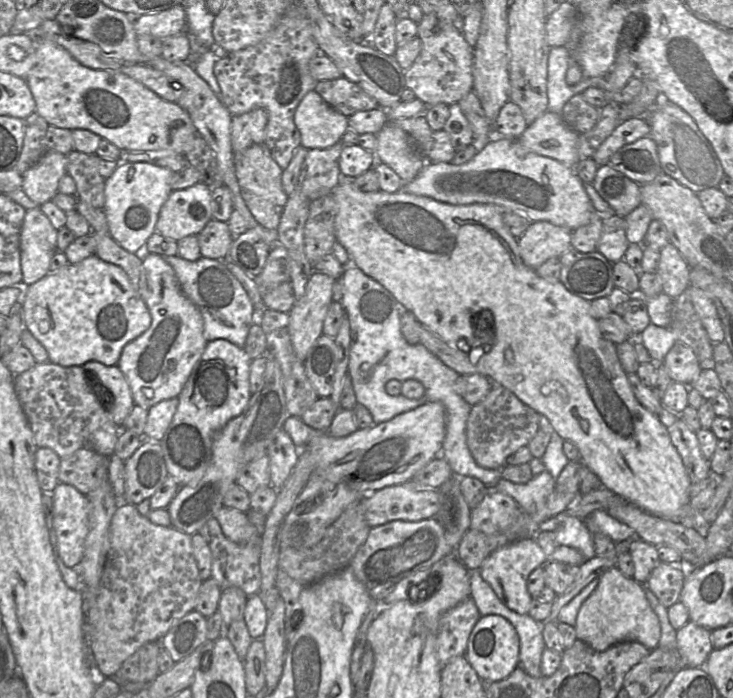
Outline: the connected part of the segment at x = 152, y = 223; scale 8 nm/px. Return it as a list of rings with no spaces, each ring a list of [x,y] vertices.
[[[120,162],[114,173],[105,179],[104,212],[111,237],[131,253],[145,246],[156,231],[159,212],[173,191],[171,170],[147,162]]]

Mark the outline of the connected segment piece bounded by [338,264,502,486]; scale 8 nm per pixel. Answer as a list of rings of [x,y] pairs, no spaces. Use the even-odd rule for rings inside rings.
[[[353,264],[345,266],[344,272],[338,280],[340,280],[343,288],[340,303],[350,324],[350,355],[347,373],[351,377],[357,403],[362,404],[370,411],[374,424],[386,422],[399,414],[424,404],[426,401],[441,403],[445,409],[445,436],[441,456],[448,462],[455,476],[471,476],[479,479],[486,486],[495,485],[502,478],[501,469],[487,469],[479,466],[467,445],[466,424],[472,407],[454,389],[459,374],[446,366],[422,344],[412,345],[405,340],[400,329],[400,320],[404,309],[380,283],[364,274]],[[408,379],[417,380],[424,386],[424,397],[409,399],[402,394],[391,396],[385,391],[385,385],[388,381],[398,380],[403,382]]]

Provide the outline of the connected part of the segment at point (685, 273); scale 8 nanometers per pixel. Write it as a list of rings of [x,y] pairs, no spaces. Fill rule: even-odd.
[[[670,242],[660,250],[657,275],[661,279],[663,293],[673,300],[690,286],[690,269],[687,261]]]

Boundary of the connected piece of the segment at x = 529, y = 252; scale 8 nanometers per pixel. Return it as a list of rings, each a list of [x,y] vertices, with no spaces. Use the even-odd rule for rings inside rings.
[[[532,222],[518,239],[523,263],[536,270],[551,258],[560,258],[572,248],[572,230],[549,222]]]

